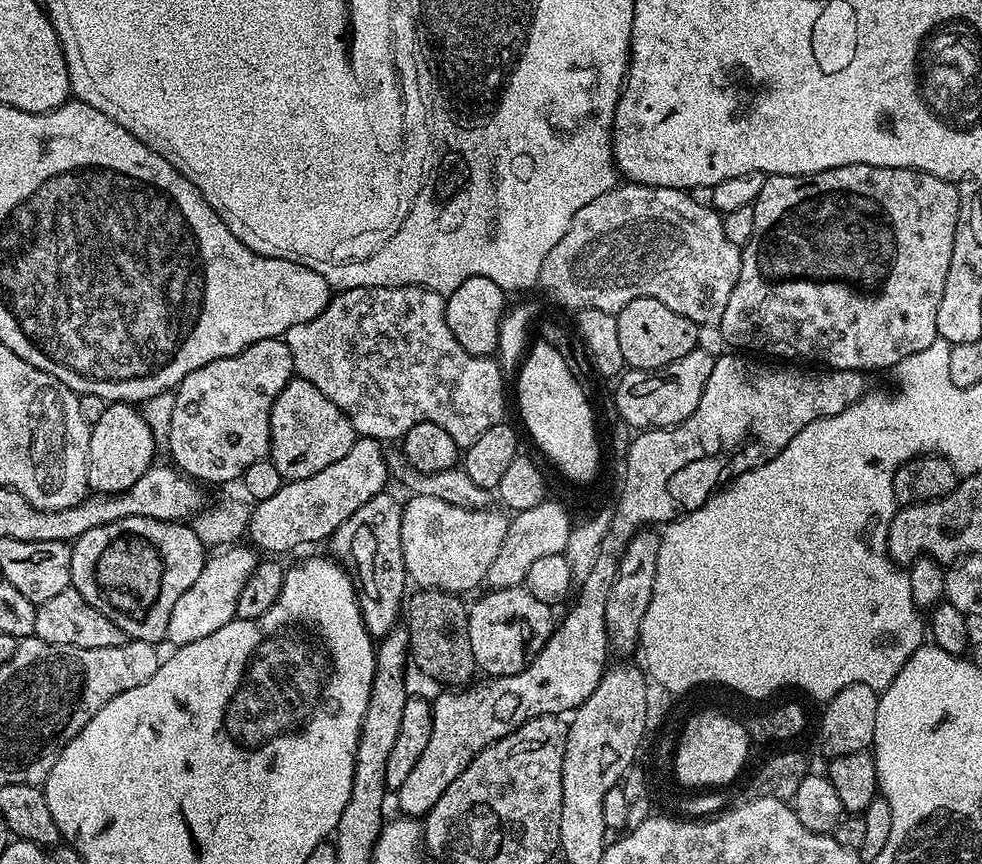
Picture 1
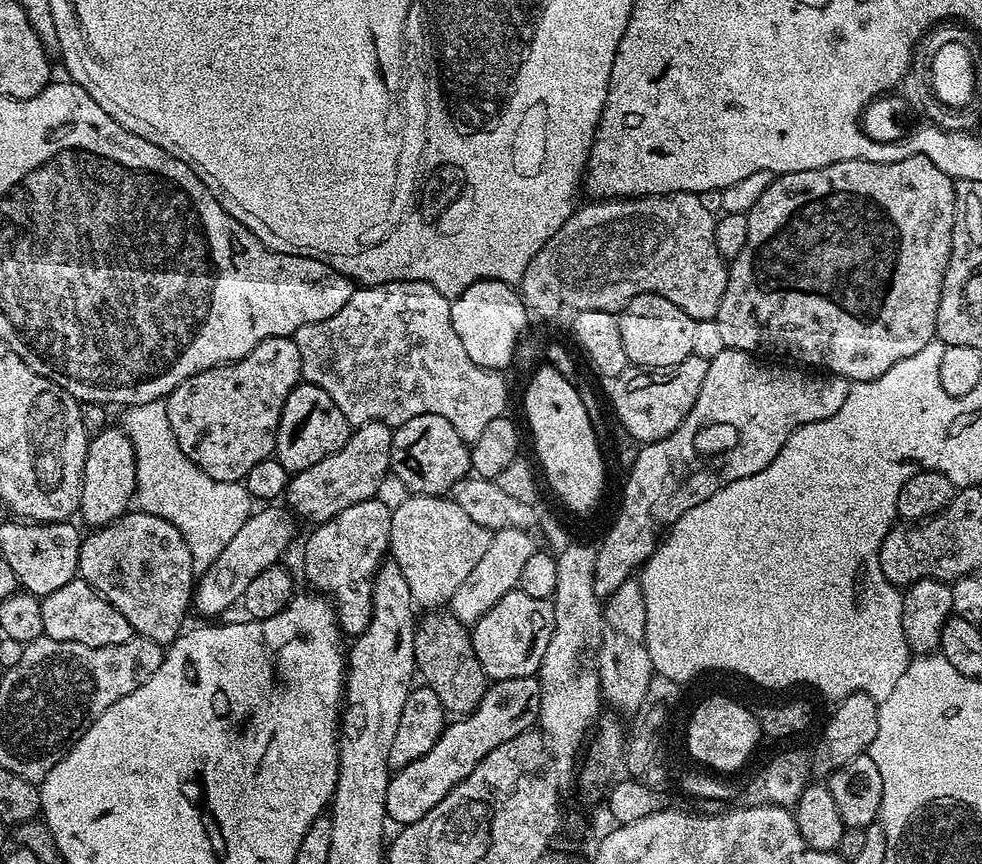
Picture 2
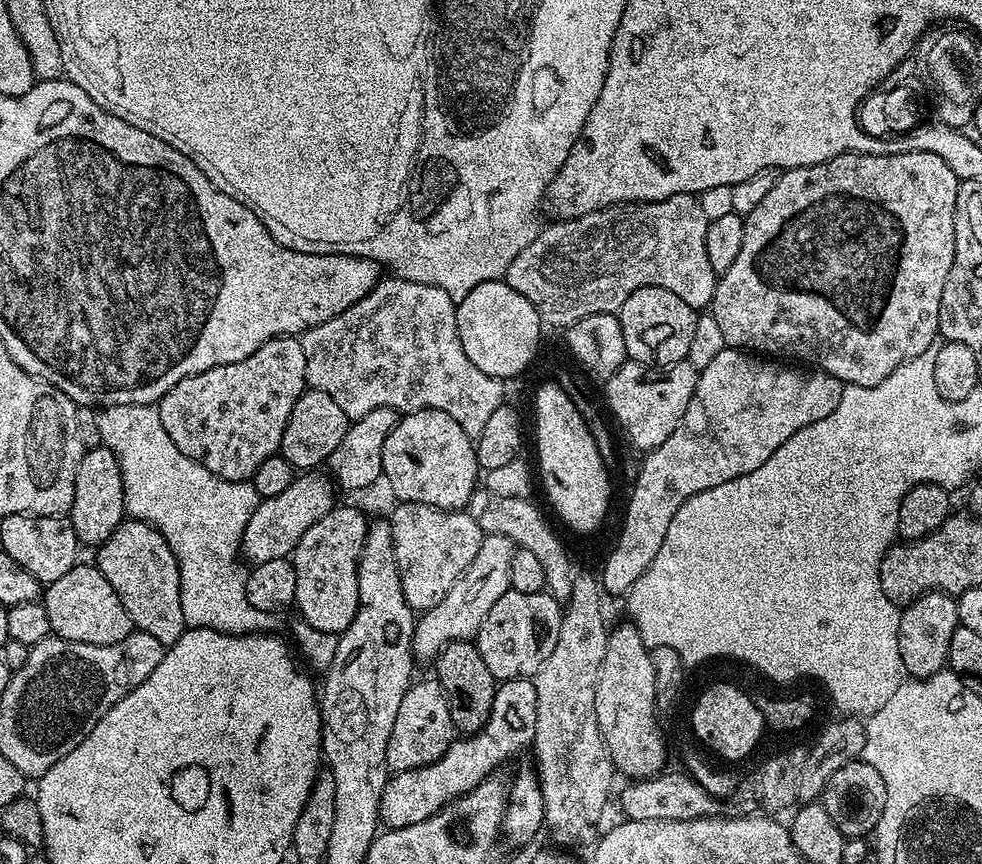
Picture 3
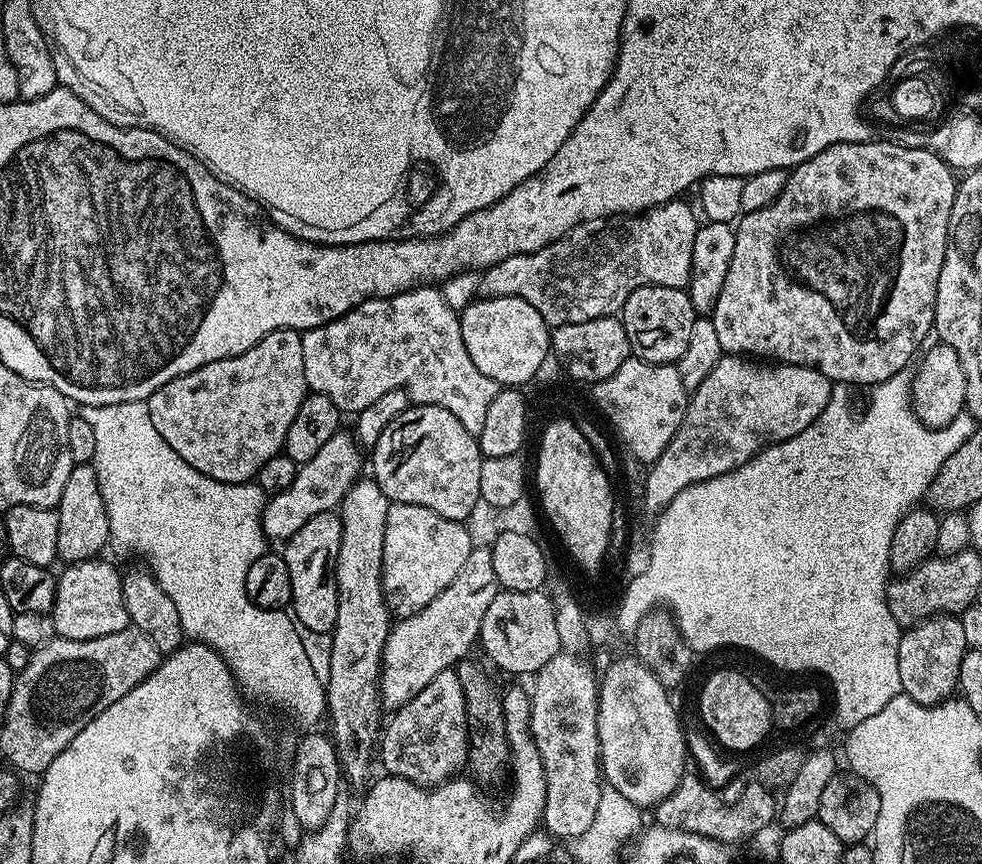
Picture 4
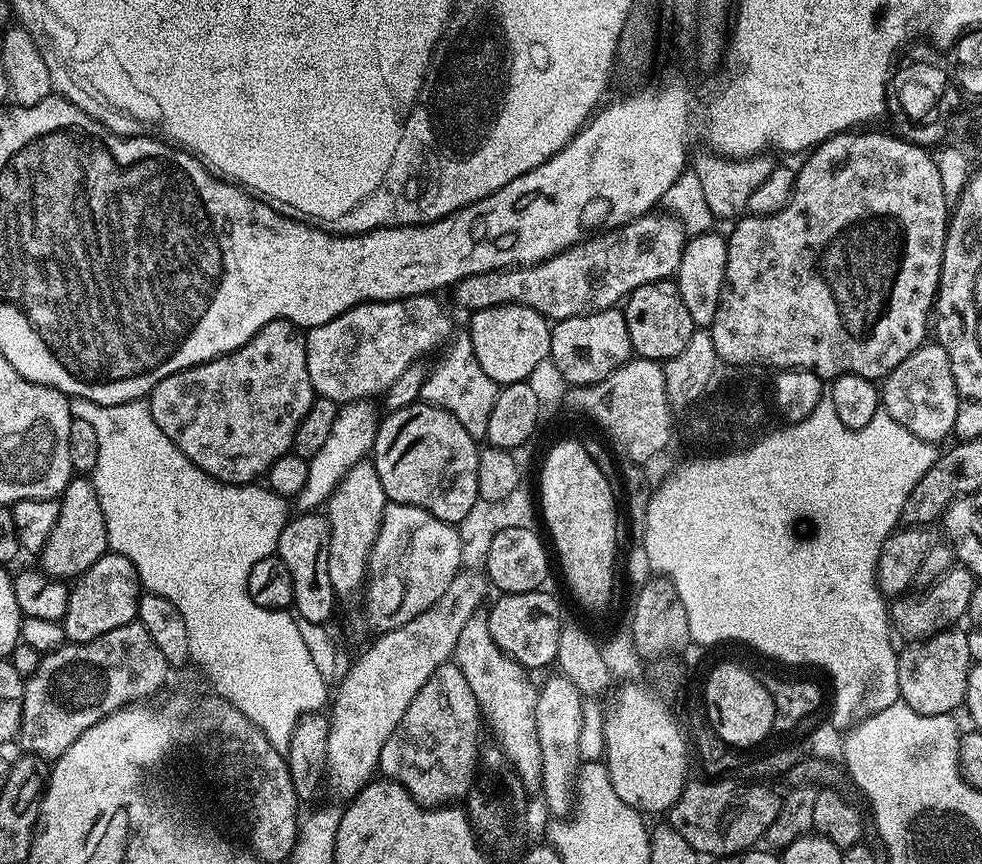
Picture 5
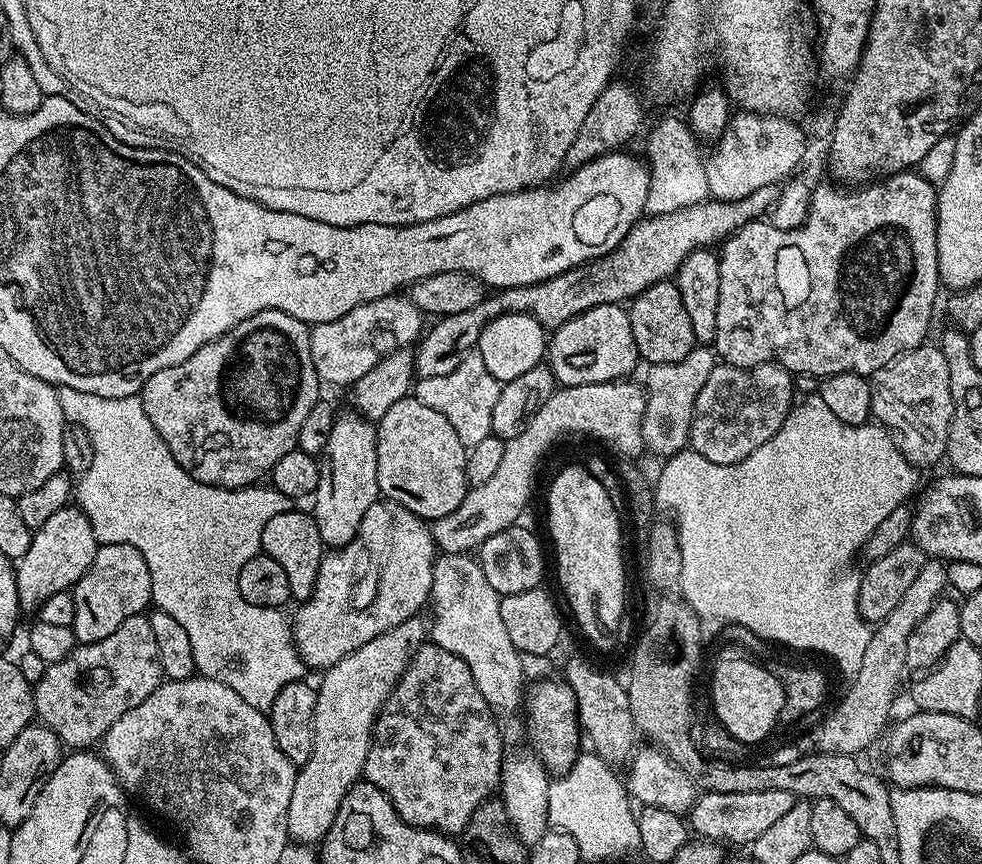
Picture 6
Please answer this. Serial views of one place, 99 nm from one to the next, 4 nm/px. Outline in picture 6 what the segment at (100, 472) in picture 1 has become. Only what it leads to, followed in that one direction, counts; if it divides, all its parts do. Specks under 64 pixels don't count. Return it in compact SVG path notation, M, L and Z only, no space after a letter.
M69 506L57 510L51 518L46 518L46 522L33 531L30 550L22 554L14 568L21 609L25 613L35 613L40 604L50 598L50 594L75 588L94 562L97 547L92 523L80 507Z

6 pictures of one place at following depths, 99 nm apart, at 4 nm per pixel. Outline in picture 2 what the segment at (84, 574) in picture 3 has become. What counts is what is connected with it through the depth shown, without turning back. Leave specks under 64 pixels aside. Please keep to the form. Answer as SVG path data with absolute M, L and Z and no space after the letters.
M79 578L58 586L54 594L40 600L44 635L51 640L82 642L82 646L118 646L134 635L130 622L105 596Z

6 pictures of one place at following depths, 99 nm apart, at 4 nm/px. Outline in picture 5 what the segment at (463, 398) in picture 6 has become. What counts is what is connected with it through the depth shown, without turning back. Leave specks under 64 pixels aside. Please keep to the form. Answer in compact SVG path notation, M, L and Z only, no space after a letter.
M471 347L456 348L440 365L429 371L424 379L420 391L420 400L432 404L436 408L446 410L462 422L466 434L470 434L477 442L486 437L486 426L490 426L490 410L494 410L498 385L492 381L490 374L478 366L478 358L473 354Z

